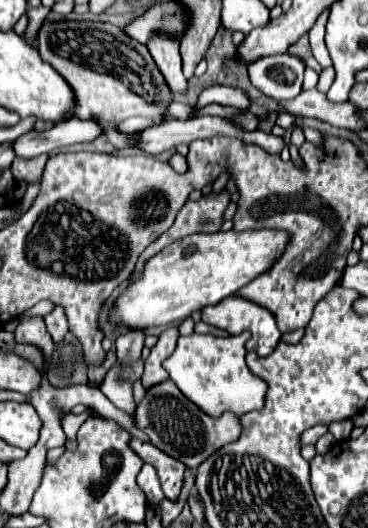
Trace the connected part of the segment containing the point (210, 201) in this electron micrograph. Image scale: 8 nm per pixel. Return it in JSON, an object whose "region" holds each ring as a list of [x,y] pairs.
{"region":[[[220,191],[220,193],[210,193],[204,195],[200,201],[188,201],[182,211],[178,213],[174,225],[162,233],[152,245],[148,245],[144,249],[144,253],[138,257],[136,269],[130,277],[130,283],[134,283],[136,279],[140,279],[144,265],[148,263],[150,257],[154,257],[160,249],[164,249],[166,245],[170,245],[172,241],[192,235],[192,233],[216,233],[220,231],[222,223],[224,223],[224,211],[230,203],[230,195],[228,191]]]}

